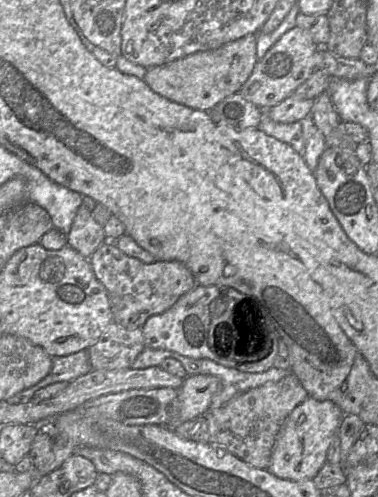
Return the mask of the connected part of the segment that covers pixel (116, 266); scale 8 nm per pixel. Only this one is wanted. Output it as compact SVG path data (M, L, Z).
M103 242L89 261L96 278L107 291L112 322L129 330L141 328L149 317L168 310L197 285L183 263L166 260L144 263L126 255L112 242Z

